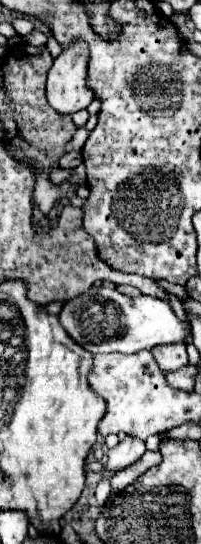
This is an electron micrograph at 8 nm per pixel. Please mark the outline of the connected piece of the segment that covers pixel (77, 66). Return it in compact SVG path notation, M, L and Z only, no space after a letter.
M80 38L68 44L60 56L54 58L48 72L46 98L60 114L74 114L86 108L94 98L94 90L86 84L88 52L88 44Z

